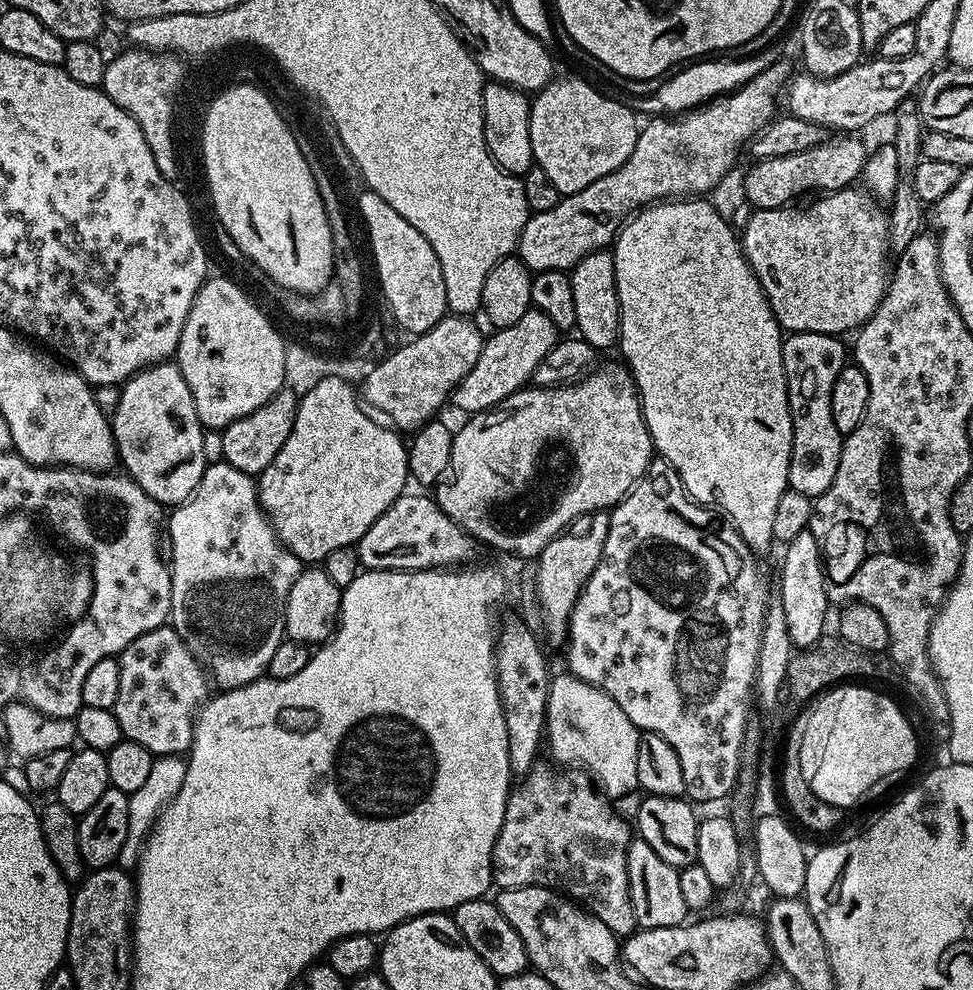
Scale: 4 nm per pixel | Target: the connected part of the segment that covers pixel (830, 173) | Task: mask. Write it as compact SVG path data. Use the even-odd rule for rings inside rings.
M844 134L841 140L825 139L808 150L786 154L782 158L756 160L744 176L744 196L753 209L782 208L803 192L827 194L855 185L861 179L870 149L856 134Z

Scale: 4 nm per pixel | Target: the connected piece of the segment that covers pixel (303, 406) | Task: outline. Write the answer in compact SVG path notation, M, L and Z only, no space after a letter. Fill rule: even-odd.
M328 376L322 378L320 382L308 393L299 397L300 405L296 411L294 418L294 430L290 430L290 438L286 438L286 443L282 445L282 450L278 450L278 455L274 458L274 462L270 462L270 466L266 466L266 470L261 472L258 477L258 491L260 493L260 506L264 513L268 515L268 521L272 523L272 529L276 532L276 539L290 549L295 556L302 562L322 562L326 558L326 554L330 554L330 550L342 550L359 544L362 534L366 534L366 530L370 530L370 526L374 526L374 522L382 513L385 512L400 496L405 495L406 488L404 483L409 483L408 475L408 444L402 439L399 431L393 430L391 427L383 428L375 415L367 416L365 405L362 403L361 397L358 395L357 389L352 384L343 381L342 378Z

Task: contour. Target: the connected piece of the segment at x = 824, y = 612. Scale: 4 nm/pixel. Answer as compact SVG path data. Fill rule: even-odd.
M810 531L798 534L783 549L784 565L780 568L780 596L778 602L786 609L786 630L790 630L790 638L797 649L803 650L817 644L825 635L824 623L828 620L828 588L824 585L824 568L820 565L822 546Z

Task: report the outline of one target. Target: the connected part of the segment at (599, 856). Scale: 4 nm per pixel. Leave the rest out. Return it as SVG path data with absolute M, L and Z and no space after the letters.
M537 763L509 791L502 830L492 851L495 887L553 889L579 902L602 922L606 922L617 938L627 938L638 928L628 881L628 849L634 839L633 829L629 821L627 824L612 809L613 801L597 787L587 772L561 770L548 764Z

